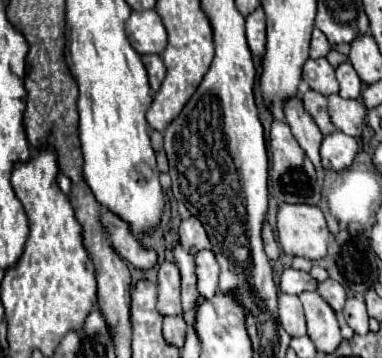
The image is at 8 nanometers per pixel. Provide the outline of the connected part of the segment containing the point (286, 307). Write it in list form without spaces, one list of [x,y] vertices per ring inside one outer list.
[[[291,294],[279,296],[279,322],[287,330],[289,336],[303,336],[305,334],[303,306],[297,296],[291,296]]]

